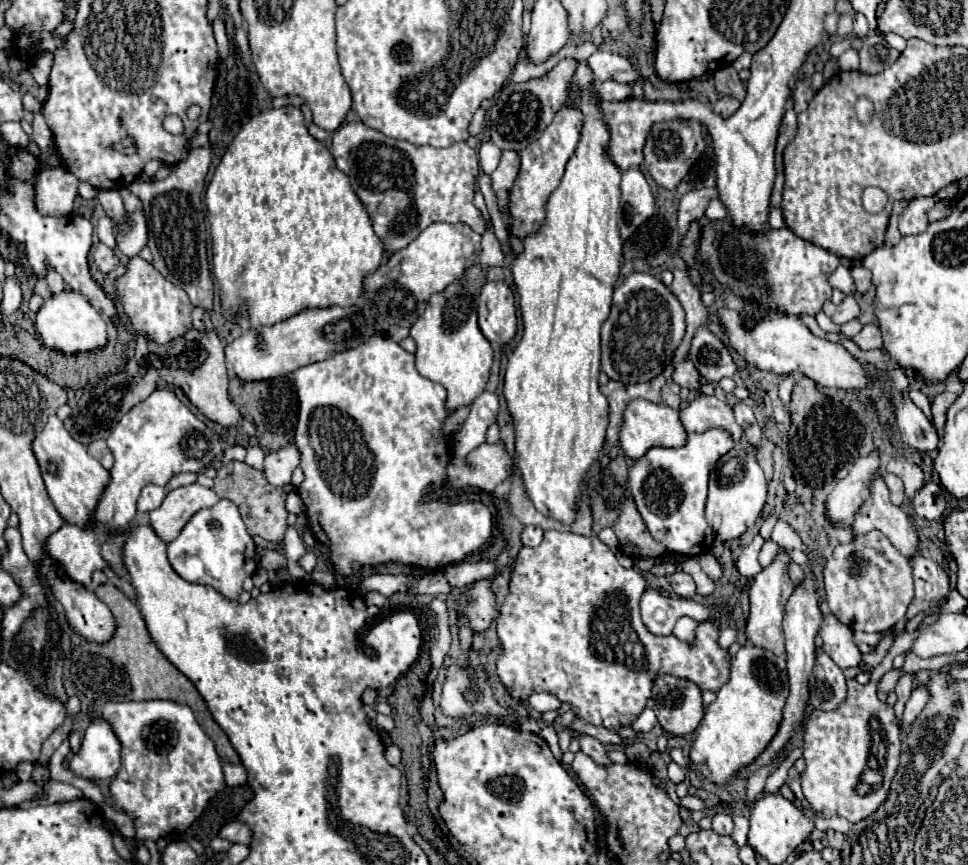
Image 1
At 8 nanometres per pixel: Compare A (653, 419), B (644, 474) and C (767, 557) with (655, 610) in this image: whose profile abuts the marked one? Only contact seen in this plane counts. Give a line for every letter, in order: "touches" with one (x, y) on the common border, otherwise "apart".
A: apart
B: apart
C: apart

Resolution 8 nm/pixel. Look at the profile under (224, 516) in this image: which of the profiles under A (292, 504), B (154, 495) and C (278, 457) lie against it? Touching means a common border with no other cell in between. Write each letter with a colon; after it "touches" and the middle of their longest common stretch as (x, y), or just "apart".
A: apart
B: apart
C: apart

